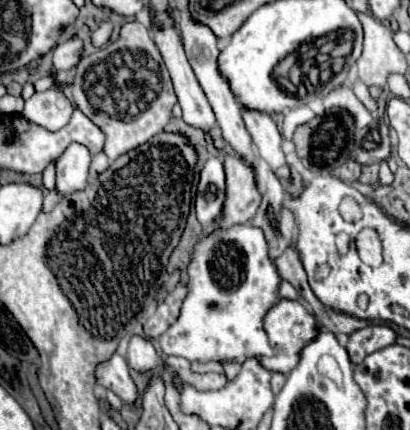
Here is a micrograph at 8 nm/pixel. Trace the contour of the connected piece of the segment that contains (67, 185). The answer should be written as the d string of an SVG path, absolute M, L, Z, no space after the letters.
M72 142L56 160L56 190L60 194L70 194L86 188L90 160L90 150L84 144Z

